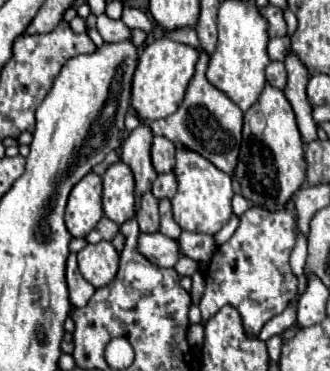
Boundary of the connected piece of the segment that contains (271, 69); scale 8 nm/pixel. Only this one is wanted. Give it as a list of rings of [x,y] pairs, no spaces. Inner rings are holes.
[[[270,62],[266,66],[266,82],[278,90],[284,90],[286,86],[286,70],[282,62]]]

